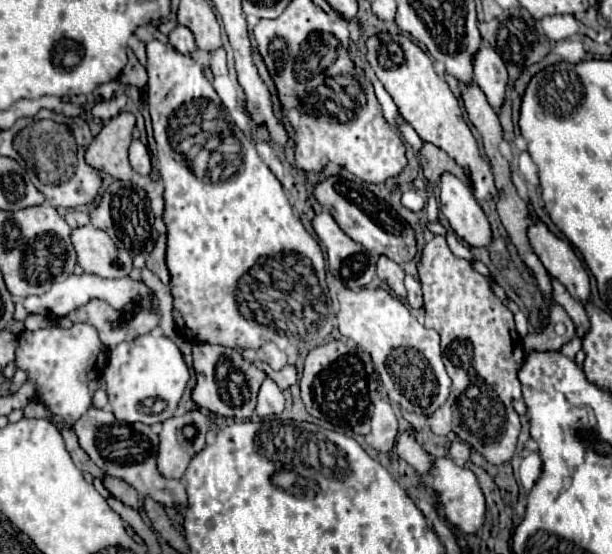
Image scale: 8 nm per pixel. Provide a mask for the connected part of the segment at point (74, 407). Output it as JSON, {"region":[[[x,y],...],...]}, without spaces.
{"region":[[[73,324],[71,328],[49,326],[35,332],[21,332],[17,338],[17,368],[29,372],[29,378],[35,380],[39,388],[39,398],[51,408],[53,414],[61,416],[67,426],[81,418],[91,406],[89,382],[103,374],[107,364],[107,346],[99,340],[95,326],[91,324]]]}

